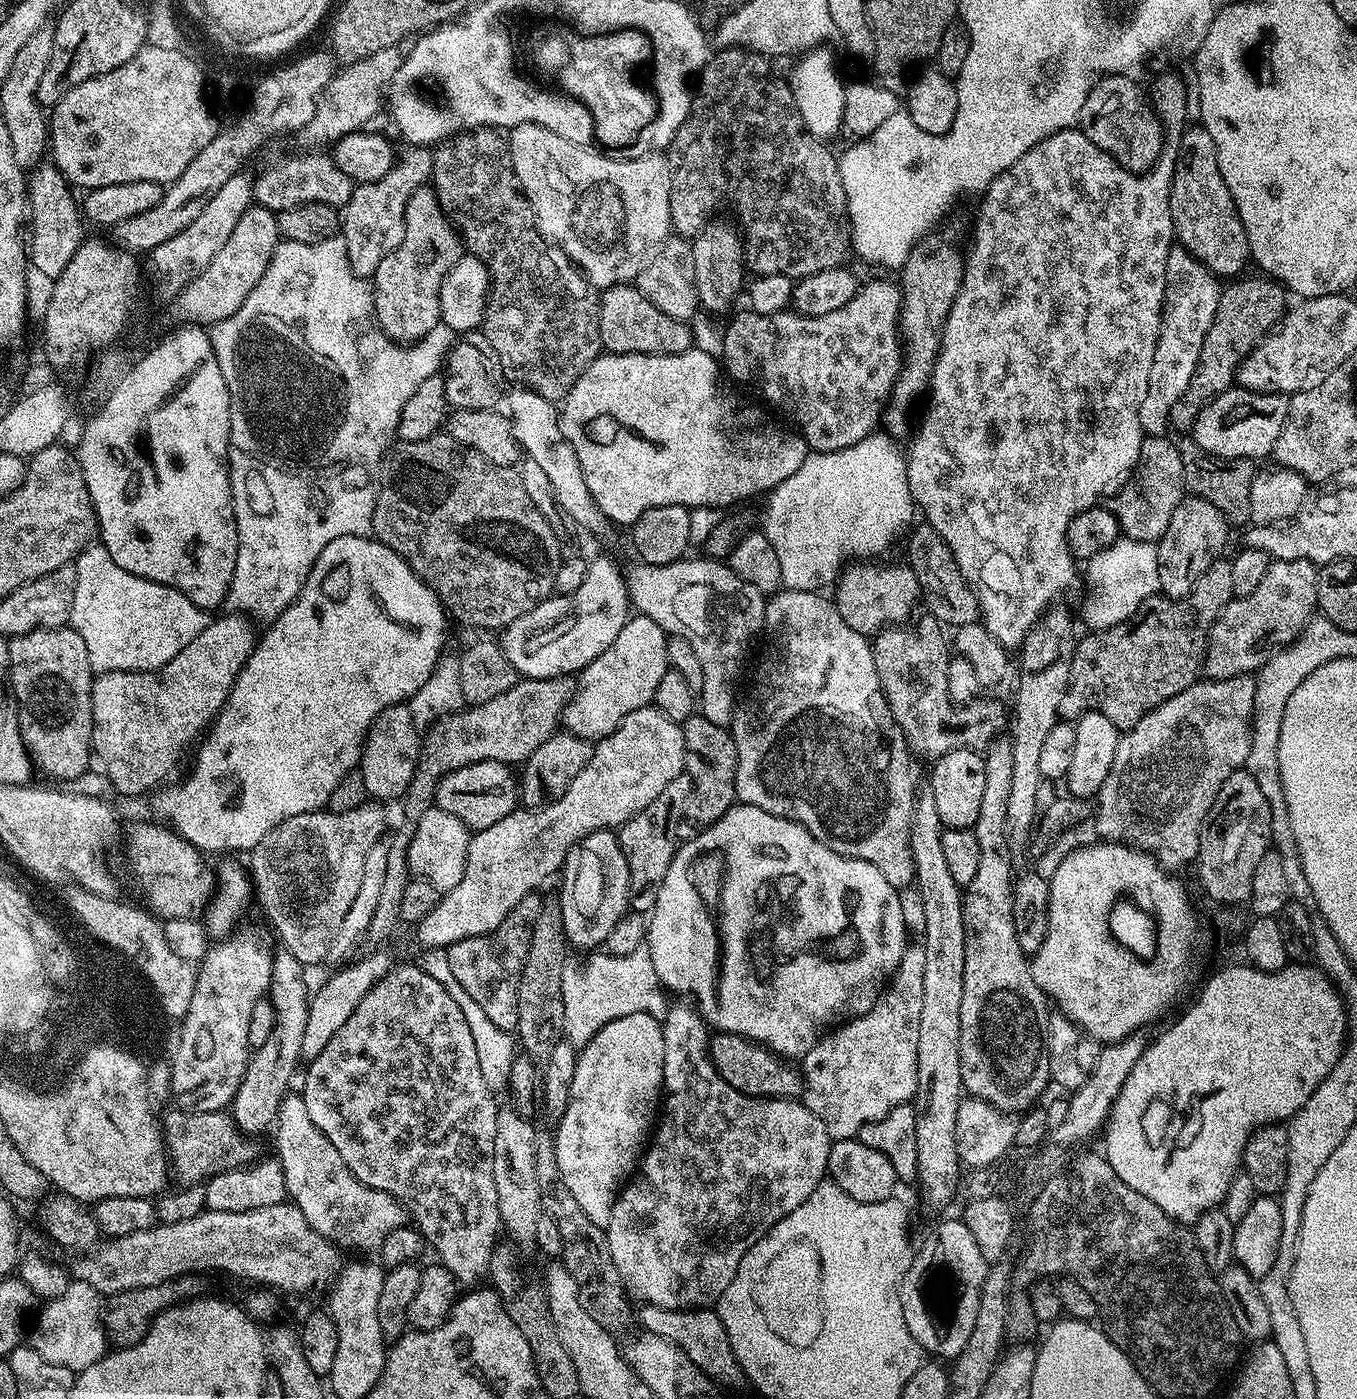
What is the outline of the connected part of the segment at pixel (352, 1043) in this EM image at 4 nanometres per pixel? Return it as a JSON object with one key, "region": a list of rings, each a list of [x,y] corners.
{"region":[[[416,962],[397,963],[360,999],[354,1014],[346,1018],[346,1026],[342,1026],[342,1030],[338,1030],[338,1034],[334,1034],[330,1042],[326,1042],[326,1050],[322,1050],[318,1058],[310,1061],[307,1068],[302,1095],[306,1102],[306,1114],[310,1114],[310,1122],[314,1122],[314,1126],[322,1130],[322,1134],[326,1134],[330,1142],[334,1142],[334,1150],[342,1154],[342,1162],[346,1162],[346,1166],[363,1184],[390,1194],[402,1205],[411,1223],[424,1237],[427,1247],[436,1251],[435,1259],[443,1264],[446,1270],[450,1270],[457,1285],[479,1285],[480,1276],[488,1276],[488,1263],[497,1243],[496,1235],[499,1237],[502,1232],[498,1214],[498,1190],[494,1190],[494,1134],[498,1103],[496,1104],[497,1097],[493,1090],[488,1088],[482,1078],[473,1035],[470,1034],[470,1026],[467,1025],[461,1007],[454,1002],[447,990],[424,973]]]}

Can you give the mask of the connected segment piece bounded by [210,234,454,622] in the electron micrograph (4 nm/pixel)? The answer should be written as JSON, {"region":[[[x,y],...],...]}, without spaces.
{"region":[[[337,234],[313,244],[281,239],[266,266],[266,274],[262,274],[262,282],[258,282],[258,286],[250,290],[246,302],[242,302],[242,306],[238,306],[238,310],[234,310],[230,318],[218,322],[211,329],[214,354],[218,358],[218,366],[222,366],[222,378],[226,378],[226,386],[230,390],[228,477],[232,483],[232,505],[238,526],[238,558],[234,578],[228,588],[226,604],[233,613],[247,614],[256,622],[277,620],[296,601],[296,595],[302,590],[314,562],[318,562],[318,554],[322,554],[322,550],[326,550],[326,546],[330,546],[334,538],[373,535],[372,515],[376,505],[377,489],[374,473],[382,457],[389,451],[388,439],[396,436],[396,426],[400,421],[402,406],[406,406],[410,394],[414,394],[414,390],[418,390],[418,386],[422,386],[426,378],[435,376],[441,371],[454,343],[453,332],[441,322],[421,340],[407,346],[397,346],[385,336],[380,325],[376,323],[373,295],[369,281],[363,276],[355,276],[350,270],[343,235]]]}

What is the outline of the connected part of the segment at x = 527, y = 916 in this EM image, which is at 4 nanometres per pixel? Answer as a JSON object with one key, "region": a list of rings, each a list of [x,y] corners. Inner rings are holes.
{"region":[[[539,891],[526,894],[493,932],[487,932],[462,942],[448,945],[451,973],[458,980],[466,993],[470,994],[483,1013],[498,1026],[499,1030],[515,1033],[518,1026],[518,992],[519,980],[522,978],[523,966],[530,951],[531,935],[538,919],[542,896]]]}

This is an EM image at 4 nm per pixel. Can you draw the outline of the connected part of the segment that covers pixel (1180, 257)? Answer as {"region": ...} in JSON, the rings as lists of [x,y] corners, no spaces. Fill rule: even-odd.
{"region":[[[1173,246],[1166,258],[1166,294],[1160,323],[1158,346],[1154,346],[1154,363],[1150,366],[1150,379],[1146,381],[1146,398],[1138,406],[1140,431],[1145,436],[1162,436],[1169,431],[1170,410],[1174,402],[1182,398],[1194,370],[1198,366],[1198,354],[1202,354],[1202,342],[1206,342],[1206,330],[1214,322],[1218,310],[1222,284],[1202,262],[1195,260],[1184,248]]]}

